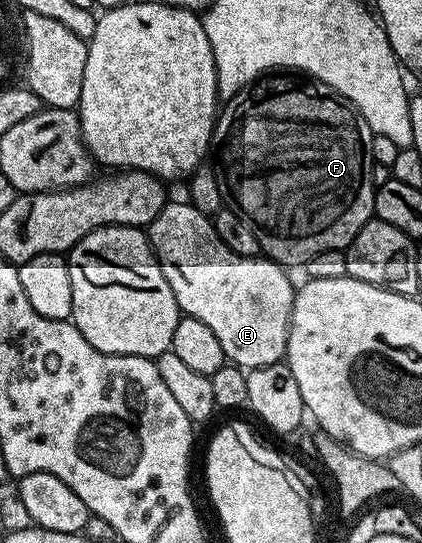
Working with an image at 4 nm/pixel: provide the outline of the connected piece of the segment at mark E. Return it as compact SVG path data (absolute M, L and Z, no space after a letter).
M186 200L167 201L150 223L148 237L164 272L164 280L168 280L168 288L172 288L176 296L179 311L185 317L200 320L200 324L212 328L216 340L220 340L220 348L224 348L227 359L233 365L251 371L285 359L296 293L295 283L290 283L290 278L286 275L289 274L287 267L265 256L236 256L236 252L232 252L224 244L224 240L216 236L213 221Z

